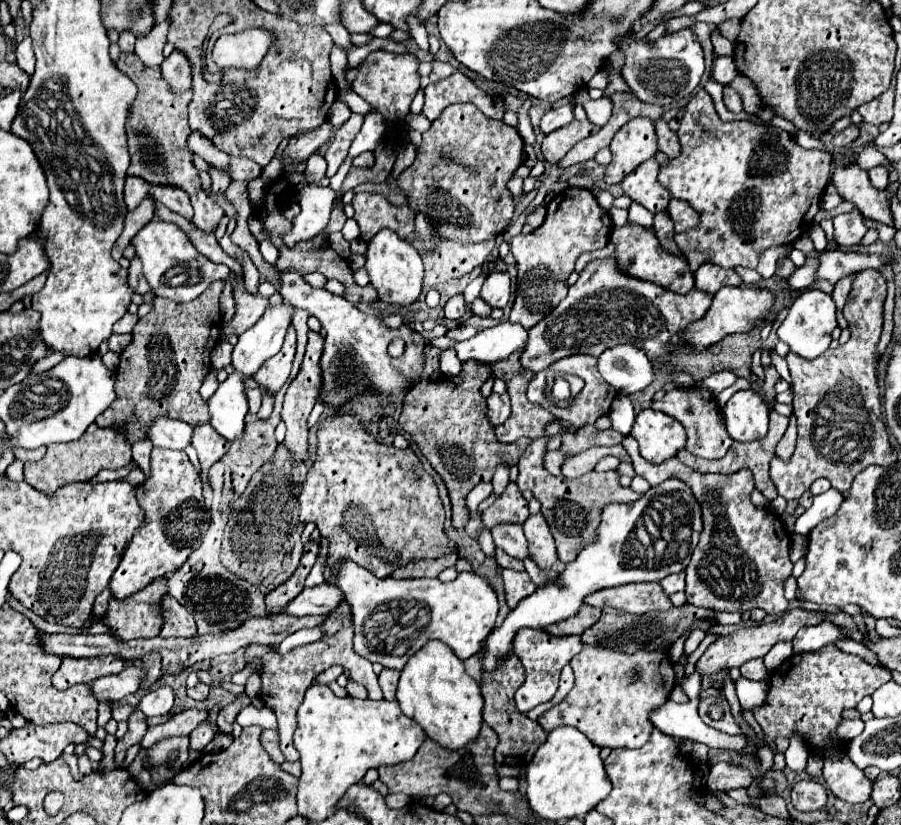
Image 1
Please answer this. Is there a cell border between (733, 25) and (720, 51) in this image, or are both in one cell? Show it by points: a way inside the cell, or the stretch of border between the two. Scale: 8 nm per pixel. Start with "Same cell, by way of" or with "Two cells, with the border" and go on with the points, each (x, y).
Two cells, with the border (714, 29), (718, 30), (718, 32), (720, 34), (723, 34), (723, 37), (726, 37), (727, 39), (729, 39), (729, 41), (734, 42)

